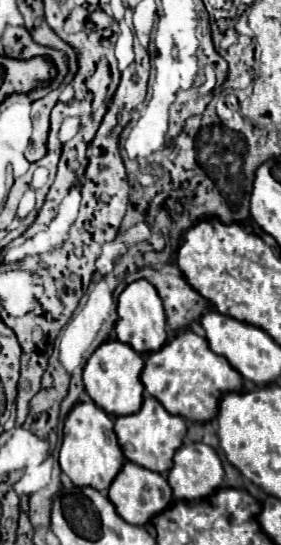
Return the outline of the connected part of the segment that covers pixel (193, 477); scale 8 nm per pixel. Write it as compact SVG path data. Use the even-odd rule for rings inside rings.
M186 443L176 451L174 467L168 471L166 479L176 499L206 499L220 489L224 469L212 447L204 443Z

